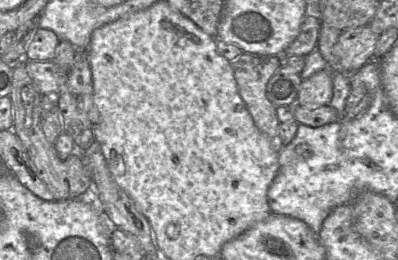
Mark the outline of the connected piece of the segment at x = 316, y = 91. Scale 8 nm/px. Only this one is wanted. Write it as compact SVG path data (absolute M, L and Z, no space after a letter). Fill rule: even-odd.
M329 68L302 81L295 104L315 108L329 105L333 95L333 79Z

